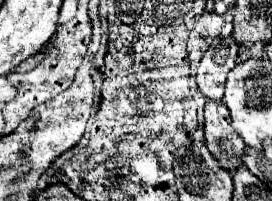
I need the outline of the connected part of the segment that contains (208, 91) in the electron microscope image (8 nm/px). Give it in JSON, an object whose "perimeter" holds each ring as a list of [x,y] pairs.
{"perimeter":[[[227,36],[227,38],[215,38],[207,52],[203,54],[199,68],[197,68],[197,84],[199,90],[209,98],[209,100],[221,100],[223,98],[223,88],[229,70],[237,64],[237,42]]]}

